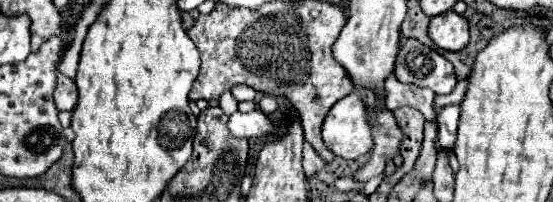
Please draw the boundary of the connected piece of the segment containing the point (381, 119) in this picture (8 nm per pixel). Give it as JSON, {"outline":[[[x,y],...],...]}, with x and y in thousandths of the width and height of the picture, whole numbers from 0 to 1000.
{"outline":[[[709,550],[687,559],[680,579],[680,639],[676,658],[676,738],[669,797],[644,856],[644,886],[662,906],[669,876],[691,866],[702,797],[709,797],[723,757],[727,708],[727,639],[716,619],[716,589],[709,579]]]}

